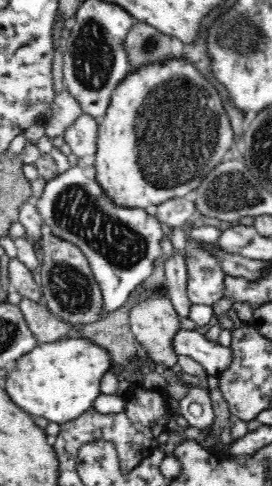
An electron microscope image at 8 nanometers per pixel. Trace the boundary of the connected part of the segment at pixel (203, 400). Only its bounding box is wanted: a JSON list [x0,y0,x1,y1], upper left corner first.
[179,386,215,431]

